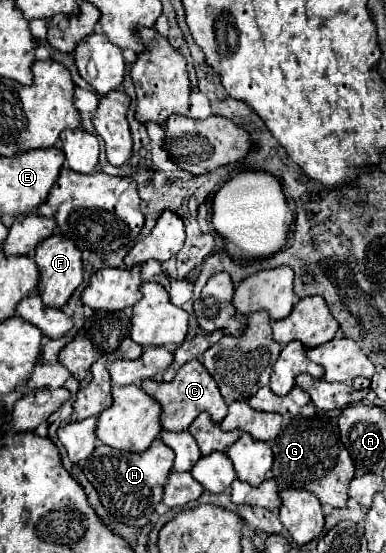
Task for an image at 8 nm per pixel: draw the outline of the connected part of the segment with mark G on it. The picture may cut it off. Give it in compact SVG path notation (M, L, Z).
M317 412L307 418L303 414L291 418L281 428L281 434L269 442L273 450L273 468L271 478L277 482L279 490L283 488L305 488L313 492L323 506L345 508L347 504L347 486L353 480L355 468L349 452L337 434L337 416L333 412Z

